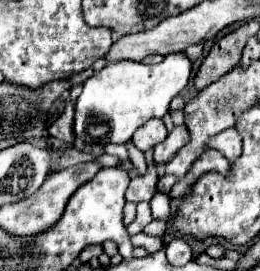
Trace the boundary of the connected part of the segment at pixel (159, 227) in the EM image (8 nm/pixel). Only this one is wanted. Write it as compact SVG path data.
M154 219L154 221L150 221L150 223L144 227L144 233L146 233L146 235L154 235L154 237L164 237L166 229L168 229L168 223L166 223L166 221Z

